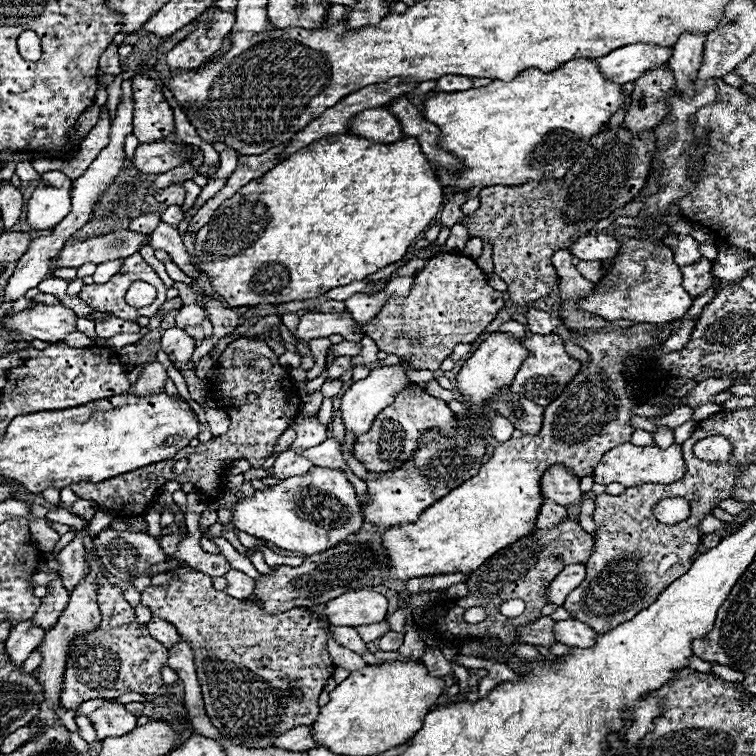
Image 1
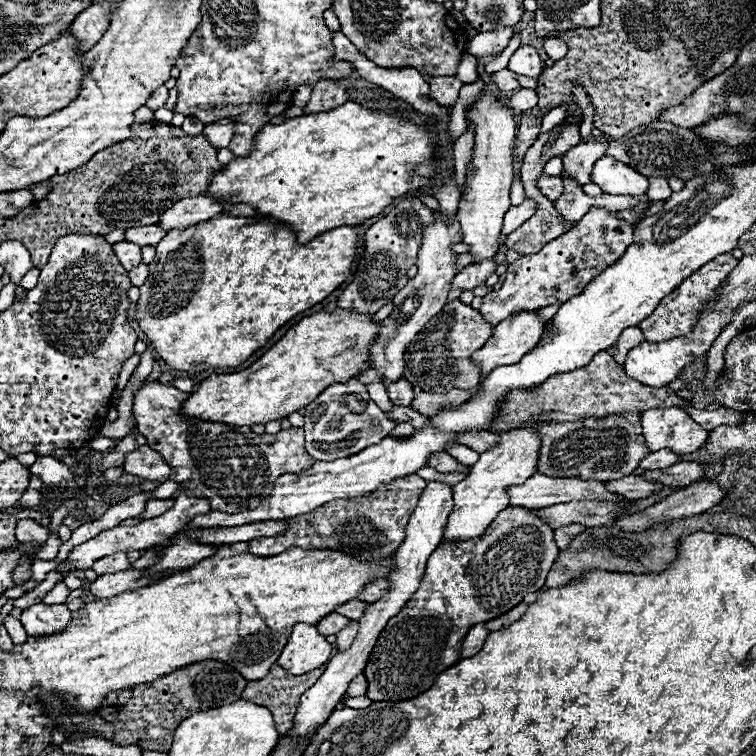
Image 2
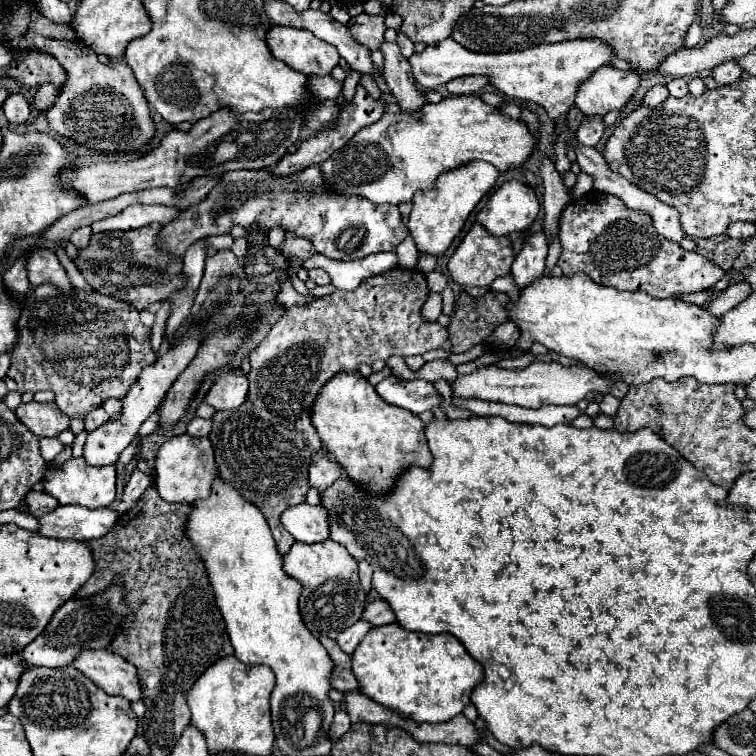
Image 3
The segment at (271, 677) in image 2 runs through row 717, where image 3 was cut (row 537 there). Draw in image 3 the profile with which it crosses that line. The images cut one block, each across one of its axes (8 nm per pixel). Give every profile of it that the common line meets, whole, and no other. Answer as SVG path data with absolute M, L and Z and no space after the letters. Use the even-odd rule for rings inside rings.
M394 268L386 274L364 280L358 290L322 296L304 306L292 306L272 326L268 336L250 352L252 370L246 374L250 390L246 402L236 410L218 410L212 416L210 442L214 448L220 478L240 492L240 496L252 502L266 518L280 556L286 556L294 538L280 524L280 514L296 504L306 502L308 494L308 468L312 456L322 448L322 440L312 424L312 406L318 392L338 372L358 372L360 364L374 364L376 360L388 360L390 356L424 354L434 348L442 348L446 342L446 328L440 324L424 322L420 308L428 298L428 284L420 270Z

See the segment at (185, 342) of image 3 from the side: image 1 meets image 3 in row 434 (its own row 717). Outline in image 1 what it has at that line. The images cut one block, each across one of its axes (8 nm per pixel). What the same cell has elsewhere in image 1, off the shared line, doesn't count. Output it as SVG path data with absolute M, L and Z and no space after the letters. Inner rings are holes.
M106 700L98 710L88 714L88 718L96 730L98 740L110 736L124 736L136 728L136 718L120 702Z

